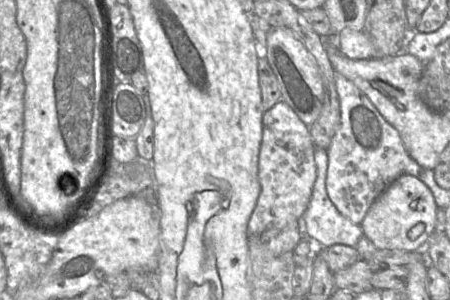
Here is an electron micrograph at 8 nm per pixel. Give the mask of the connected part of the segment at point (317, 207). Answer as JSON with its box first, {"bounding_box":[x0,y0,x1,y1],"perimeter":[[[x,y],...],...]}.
{"bounding_box":[302,147,363,247],"perimeter":[[[315,147],[316,180],[313,186],[311,199],[302,218],[302,232],[312,240],[316,246],[328,247],[343,244],[355,247],[363,236],[360,224],[355,224],[344,217],[330,200],[326,190],[326,177],[328,171],[328,155],[326,150]]]}

